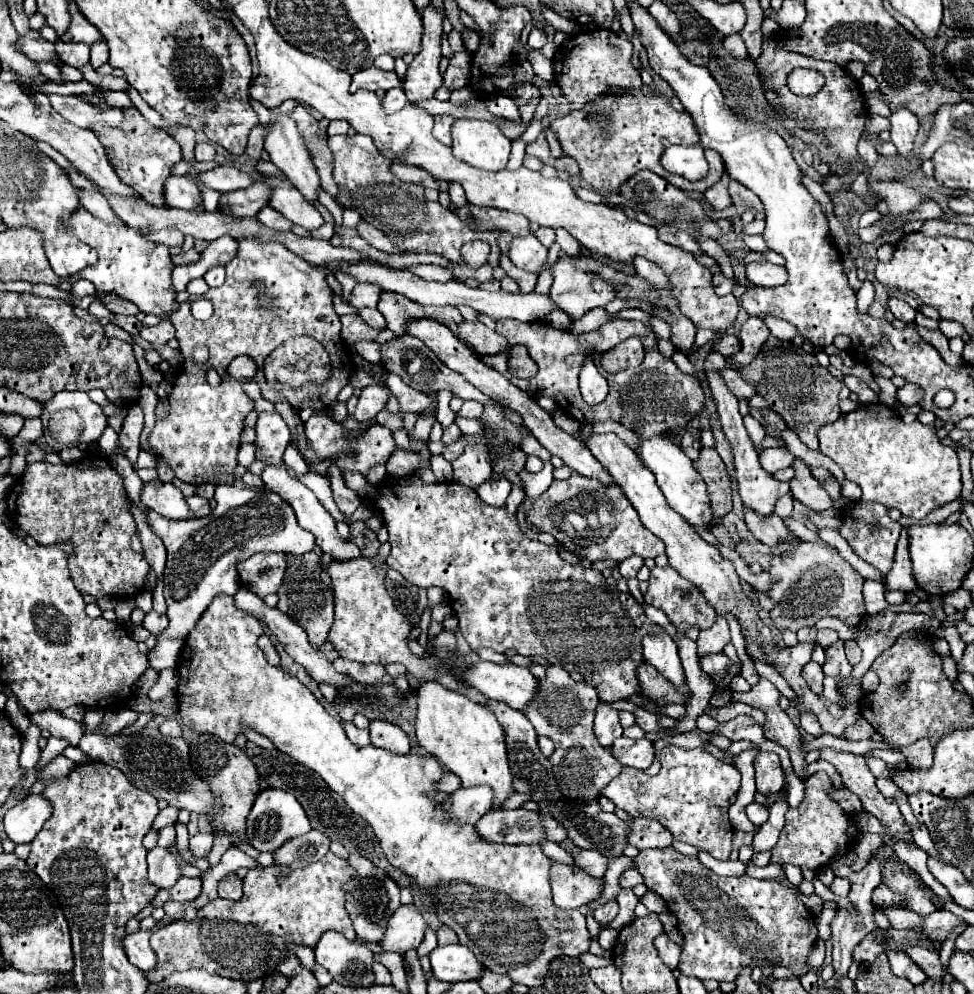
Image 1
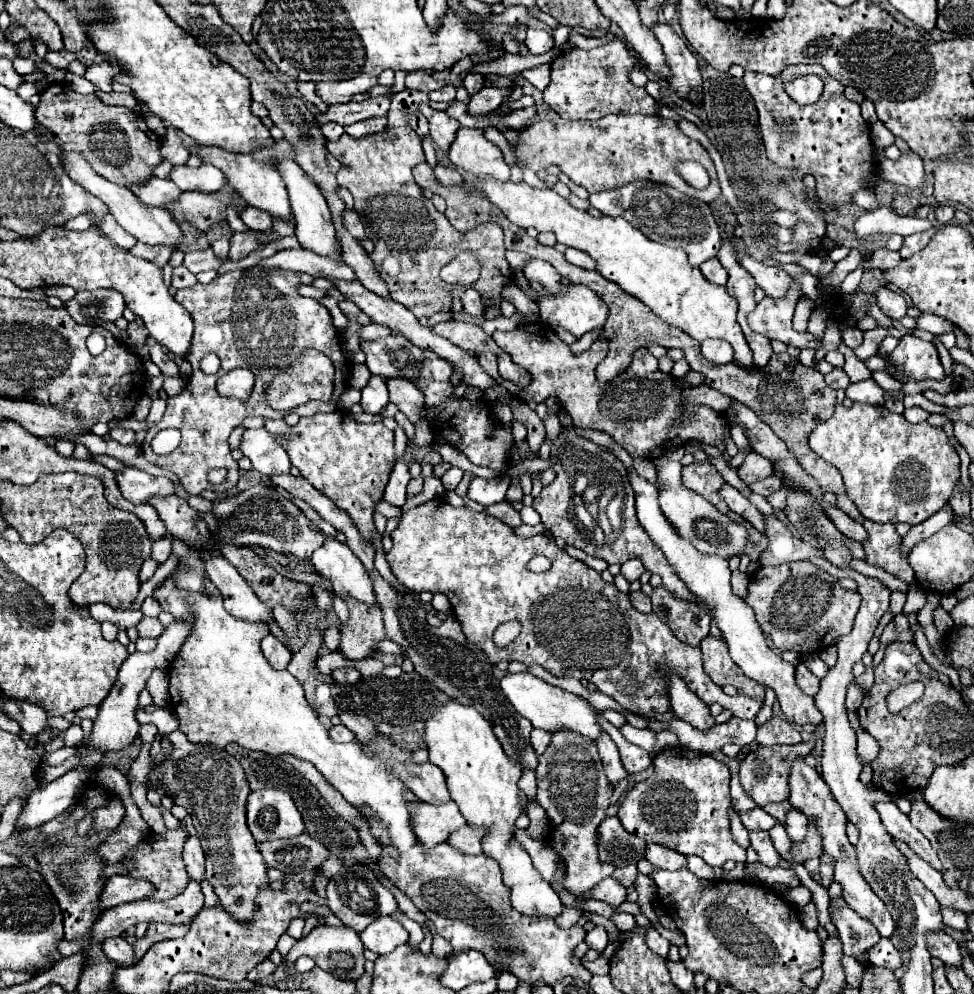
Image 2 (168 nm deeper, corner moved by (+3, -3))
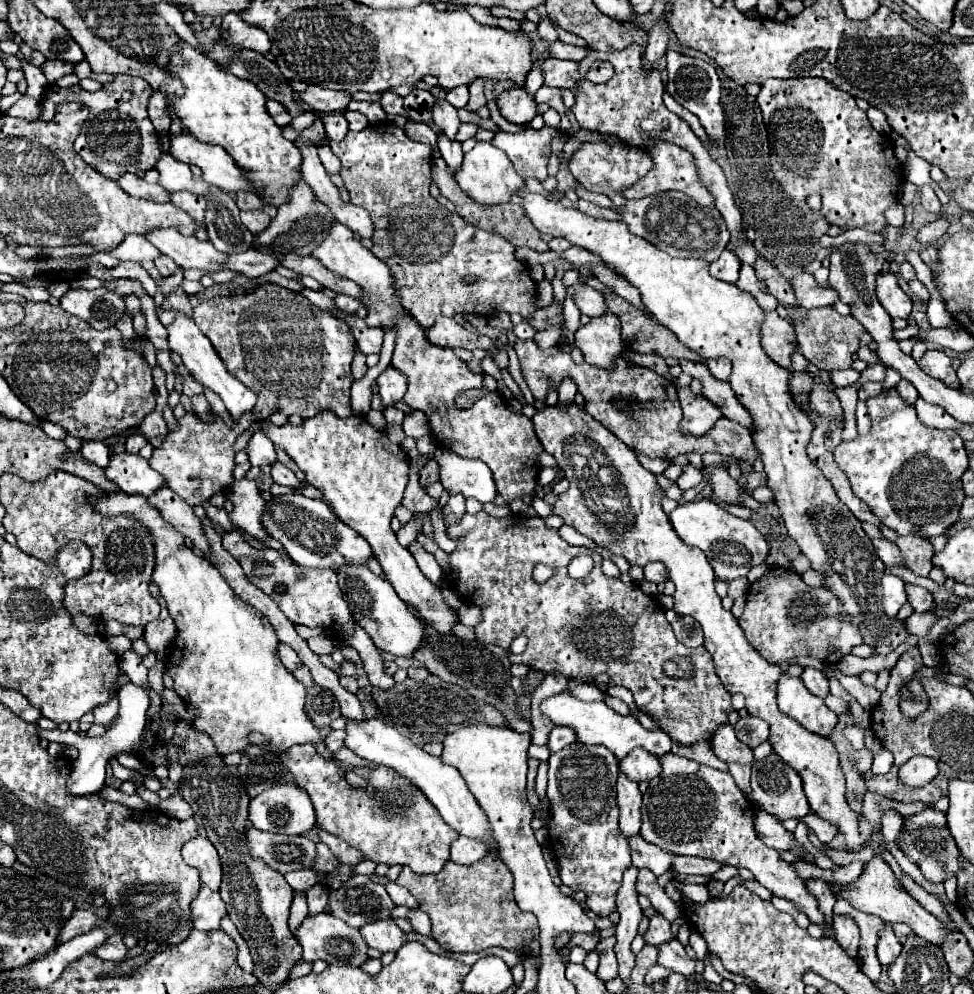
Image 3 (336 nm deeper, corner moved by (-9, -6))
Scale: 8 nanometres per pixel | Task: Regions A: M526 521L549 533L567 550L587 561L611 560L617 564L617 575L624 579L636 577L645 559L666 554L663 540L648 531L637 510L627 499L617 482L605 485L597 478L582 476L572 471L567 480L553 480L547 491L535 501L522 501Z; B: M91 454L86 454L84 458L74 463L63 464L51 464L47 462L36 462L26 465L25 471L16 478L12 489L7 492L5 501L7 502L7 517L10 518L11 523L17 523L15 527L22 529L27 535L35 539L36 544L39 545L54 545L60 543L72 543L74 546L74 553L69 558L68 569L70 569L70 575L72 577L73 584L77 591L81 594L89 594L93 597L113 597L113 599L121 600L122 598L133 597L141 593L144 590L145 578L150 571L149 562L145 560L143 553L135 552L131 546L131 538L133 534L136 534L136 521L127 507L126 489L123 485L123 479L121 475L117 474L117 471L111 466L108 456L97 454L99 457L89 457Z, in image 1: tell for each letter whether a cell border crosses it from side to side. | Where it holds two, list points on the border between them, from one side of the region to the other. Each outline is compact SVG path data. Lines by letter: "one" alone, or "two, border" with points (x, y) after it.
A: two, border (643, 560), (637, 554), (633, 554), (617, 565)
B: one

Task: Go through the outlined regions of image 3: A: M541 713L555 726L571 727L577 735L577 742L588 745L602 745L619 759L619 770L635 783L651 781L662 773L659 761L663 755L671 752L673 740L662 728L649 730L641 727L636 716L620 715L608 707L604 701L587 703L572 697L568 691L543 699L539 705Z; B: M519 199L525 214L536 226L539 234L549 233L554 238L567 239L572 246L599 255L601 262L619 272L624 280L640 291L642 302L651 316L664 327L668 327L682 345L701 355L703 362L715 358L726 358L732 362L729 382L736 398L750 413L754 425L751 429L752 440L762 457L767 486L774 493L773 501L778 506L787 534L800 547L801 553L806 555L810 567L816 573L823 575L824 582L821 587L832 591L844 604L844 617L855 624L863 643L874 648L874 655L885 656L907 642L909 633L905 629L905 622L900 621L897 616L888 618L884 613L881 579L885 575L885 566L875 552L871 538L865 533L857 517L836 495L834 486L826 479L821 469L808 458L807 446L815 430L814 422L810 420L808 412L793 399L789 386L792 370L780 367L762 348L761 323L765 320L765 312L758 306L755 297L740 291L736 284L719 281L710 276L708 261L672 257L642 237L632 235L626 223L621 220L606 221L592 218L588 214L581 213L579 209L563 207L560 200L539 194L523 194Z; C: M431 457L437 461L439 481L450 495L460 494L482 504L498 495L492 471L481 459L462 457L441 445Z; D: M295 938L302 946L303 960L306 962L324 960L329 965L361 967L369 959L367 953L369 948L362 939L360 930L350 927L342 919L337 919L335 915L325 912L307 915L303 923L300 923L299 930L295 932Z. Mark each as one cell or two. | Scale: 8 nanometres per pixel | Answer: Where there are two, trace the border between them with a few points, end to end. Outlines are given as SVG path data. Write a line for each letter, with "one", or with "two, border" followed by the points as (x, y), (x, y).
A: two, border (658, 758), (644, 748), (634, 747), (619, 760)
B: one
C: one
D: one

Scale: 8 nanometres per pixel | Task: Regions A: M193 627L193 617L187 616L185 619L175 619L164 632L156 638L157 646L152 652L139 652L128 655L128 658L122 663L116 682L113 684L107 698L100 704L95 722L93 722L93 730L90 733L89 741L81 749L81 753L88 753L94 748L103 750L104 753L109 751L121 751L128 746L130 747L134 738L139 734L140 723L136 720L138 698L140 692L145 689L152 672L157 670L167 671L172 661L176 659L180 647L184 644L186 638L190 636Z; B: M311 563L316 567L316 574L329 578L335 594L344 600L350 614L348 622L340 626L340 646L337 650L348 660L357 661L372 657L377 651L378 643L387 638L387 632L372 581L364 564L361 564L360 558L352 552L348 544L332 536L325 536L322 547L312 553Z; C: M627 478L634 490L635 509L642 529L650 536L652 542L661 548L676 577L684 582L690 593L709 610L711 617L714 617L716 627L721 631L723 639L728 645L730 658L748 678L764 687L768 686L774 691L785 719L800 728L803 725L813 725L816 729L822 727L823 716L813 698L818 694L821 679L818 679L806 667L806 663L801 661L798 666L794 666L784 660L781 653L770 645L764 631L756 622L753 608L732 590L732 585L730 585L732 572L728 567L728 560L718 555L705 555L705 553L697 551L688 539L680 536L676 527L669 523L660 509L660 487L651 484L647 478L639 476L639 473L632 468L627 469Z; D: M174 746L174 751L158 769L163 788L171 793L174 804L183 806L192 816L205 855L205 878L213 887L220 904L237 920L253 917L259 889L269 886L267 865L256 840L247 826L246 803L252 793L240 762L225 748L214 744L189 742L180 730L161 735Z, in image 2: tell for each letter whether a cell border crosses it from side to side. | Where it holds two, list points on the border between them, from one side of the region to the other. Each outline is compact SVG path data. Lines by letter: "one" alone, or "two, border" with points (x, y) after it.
A: one
B: two, border (343, 599), (354, 598), (361, 602), (374, 603), (376, 605)
C: two, border (796, 666), (794, 671), (795, 683), (812, 697)
D: one

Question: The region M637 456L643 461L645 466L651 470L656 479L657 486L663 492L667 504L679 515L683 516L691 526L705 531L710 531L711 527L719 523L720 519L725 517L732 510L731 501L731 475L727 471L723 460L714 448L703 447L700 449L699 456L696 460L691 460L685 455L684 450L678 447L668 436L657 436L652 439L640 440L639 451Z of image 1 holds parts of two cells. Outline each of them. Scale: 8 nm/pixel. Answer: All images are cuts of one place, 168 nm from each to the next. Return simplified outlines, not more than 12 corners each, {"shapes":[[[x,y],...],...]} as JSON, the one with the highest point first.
{"shapes":[[[668,436],[637,456],[667,504],[691,526],[719,523],[706,484]],[[715,448],[693,467],[720,521],[732,510],[731,475]]]}

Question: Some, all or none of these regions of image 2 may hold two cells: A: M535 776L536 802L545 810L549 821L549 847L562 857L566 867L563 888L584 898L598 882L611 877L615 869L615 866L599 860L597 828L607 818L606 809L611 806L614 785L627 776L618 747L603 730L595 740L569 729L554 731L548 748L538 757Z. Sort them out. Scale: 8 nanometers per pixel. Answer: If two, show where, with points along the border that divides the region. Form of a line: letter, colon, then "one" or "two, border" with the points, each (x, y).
A: two, border (595, 740), (603, 772), (607, 780), (613, 785)

